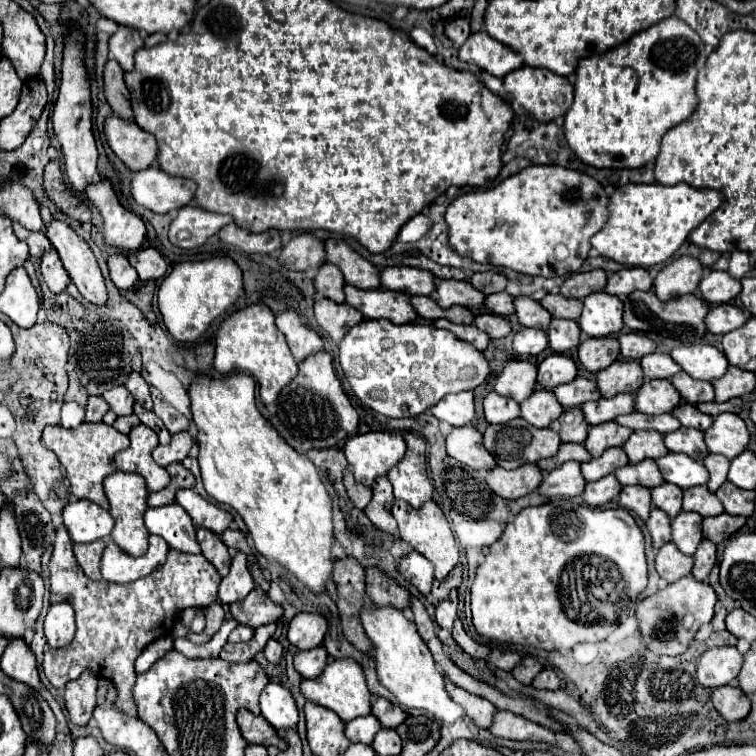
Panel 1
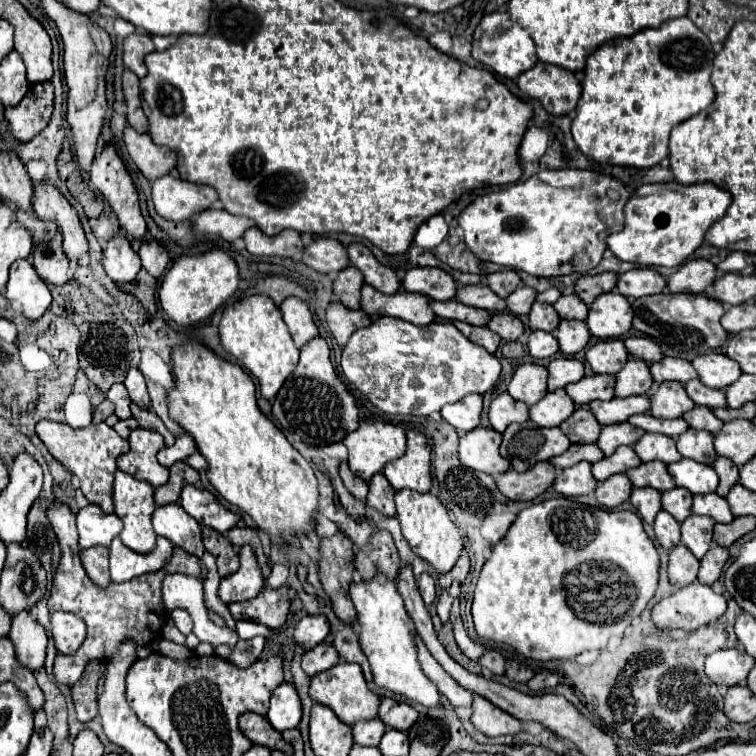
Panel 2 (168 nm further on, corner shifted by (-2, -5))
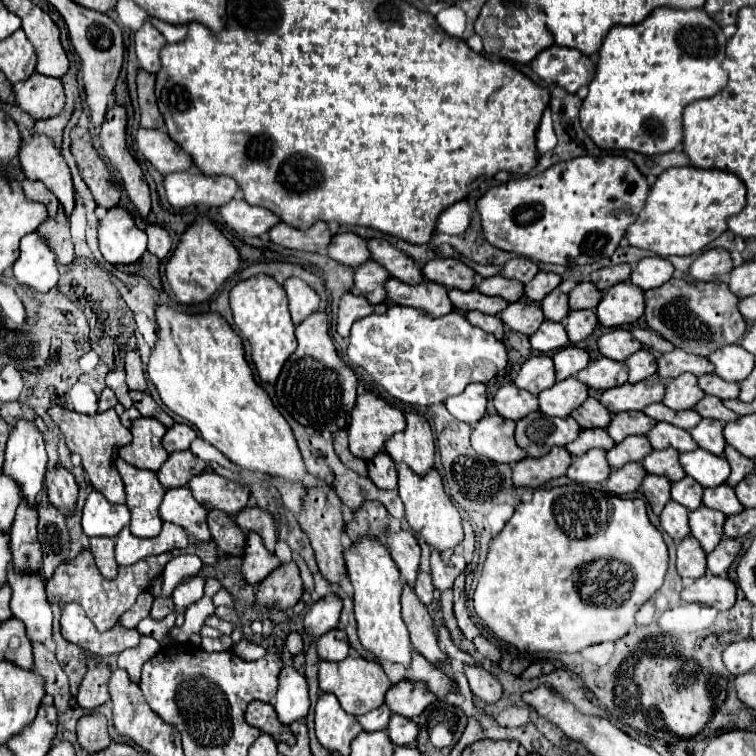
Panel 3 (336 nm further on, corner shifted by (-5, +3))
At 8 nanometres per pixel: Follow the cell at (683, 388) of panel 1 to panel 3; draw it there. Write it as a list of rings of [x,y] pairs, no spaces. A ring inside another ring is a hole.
[[[704,374],[698,378],[698,386],[706,392],[706,394],[712,394],[712,396],[718,396],[720,400],[726,400],[726,398],[738,398],[738,392],[740,392],[740,386],[736,382],[726,382],[722,378],[718,378],[716,374]]]

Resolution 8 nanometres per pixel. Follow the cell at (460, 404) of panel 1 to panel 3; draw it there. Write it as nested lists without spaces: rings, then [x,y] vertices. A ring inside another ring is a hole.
[[[468,384],[466,390],[454,398],[448,398],[446,408],[458,420],[466,424],[476,424],[486,414],[486,386],[484,384]]]

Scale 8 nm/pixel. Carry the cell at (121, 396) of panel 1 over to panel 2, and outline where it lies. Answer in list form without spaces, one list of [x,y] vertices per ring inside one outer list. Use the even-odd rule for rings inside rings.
[[[119,382],[119,384],[113,384],[109,390],[107,390],[107,400],[111,400],[115,404],[115,414],[125,420],[125,418],[131,418],[131,410],[129,410],[129,394],[125,390],[125,386]]]

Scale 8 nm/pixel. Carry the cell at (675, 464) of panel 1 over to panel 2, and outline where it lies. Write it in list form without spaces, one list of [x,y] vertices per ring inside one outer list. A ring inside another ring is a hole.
[[[681,458],[669,466],[669,474],[675,478],[677,486],[687,488],[693,494],[709,494],[717,490],[719,476],[711,466],[695,462],[691,458]]]

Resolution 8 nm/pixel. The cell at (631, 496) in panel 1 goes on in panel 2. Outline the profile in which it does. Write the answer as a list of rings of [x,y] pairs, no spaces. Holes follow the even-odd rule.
[[[633,488],[631,504],[647,524],[653,524],[657,512],[661,510],[661,492],[655,488]]]

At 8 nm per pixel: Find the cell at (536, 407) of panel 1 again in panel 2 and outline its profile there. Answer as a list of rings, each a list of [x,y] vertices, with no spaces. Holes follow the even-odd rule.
[[[555,390],[547,392],[545,398],[541,398],[537,404],[529,408],[531,420],[541,426],[541,424],[561,424],[567,420],[575,410],[573,400],[569,400],[565,390]]]

